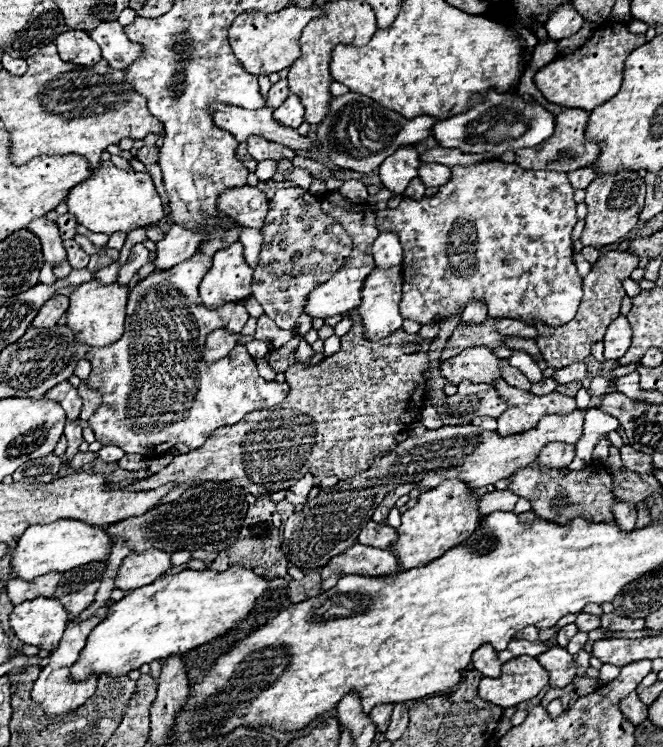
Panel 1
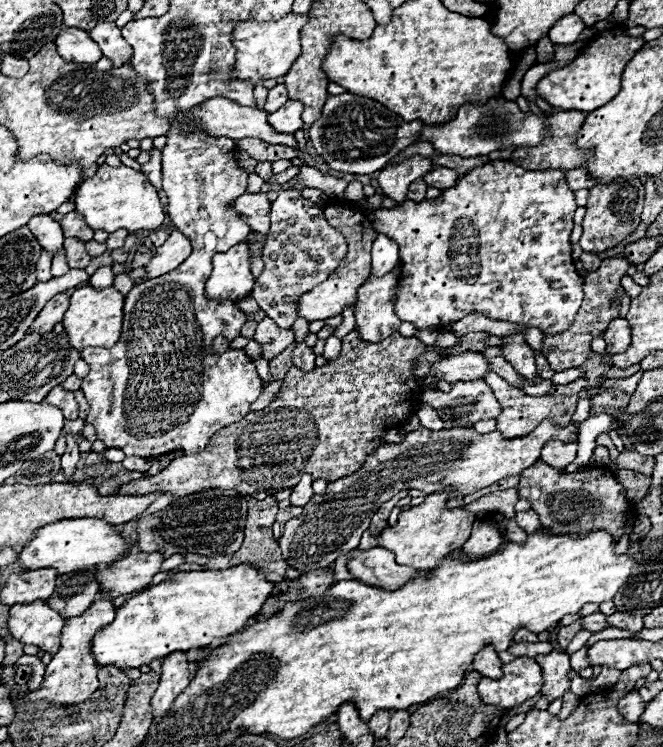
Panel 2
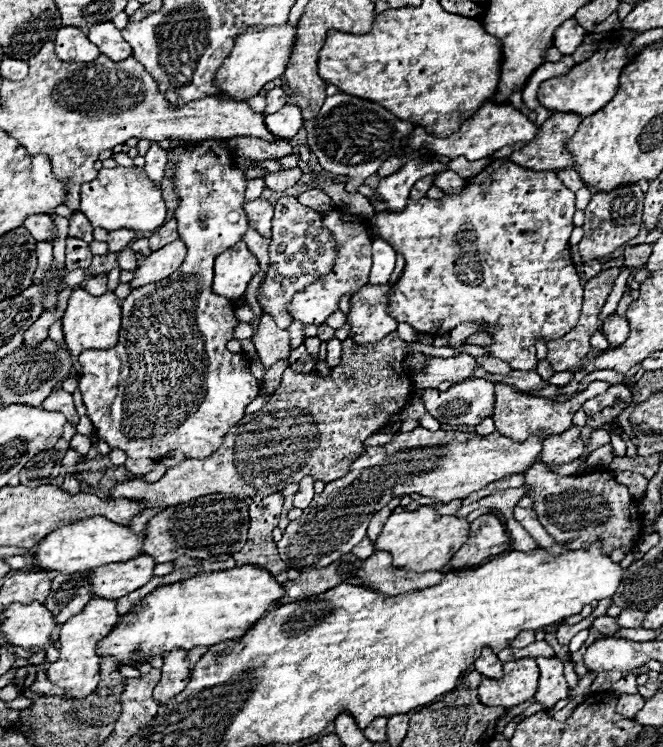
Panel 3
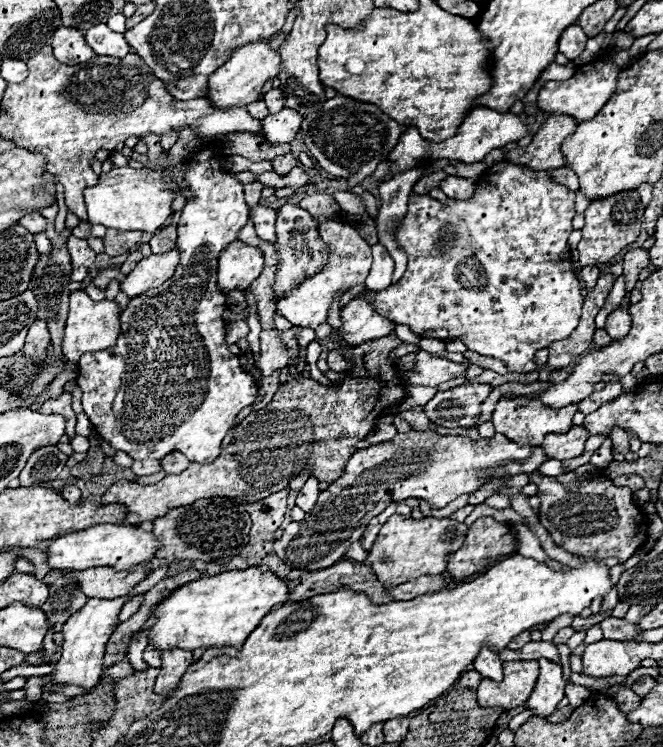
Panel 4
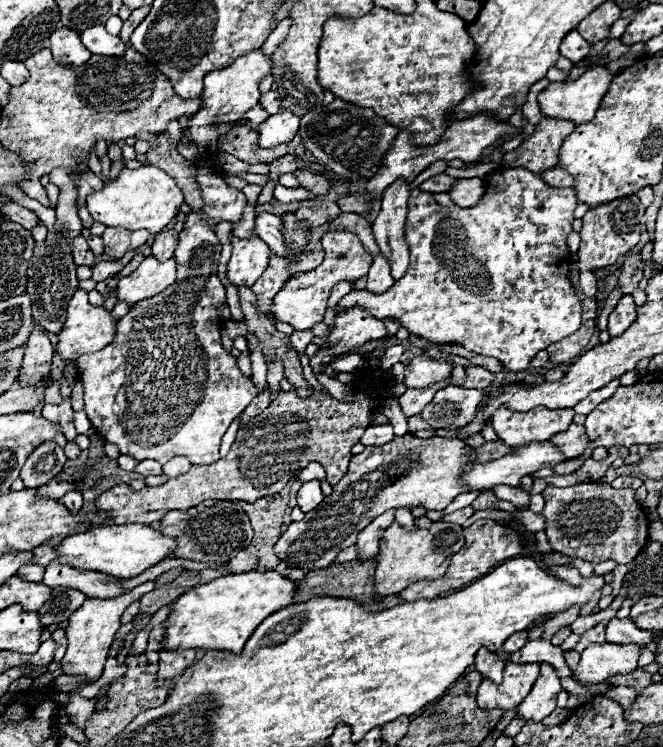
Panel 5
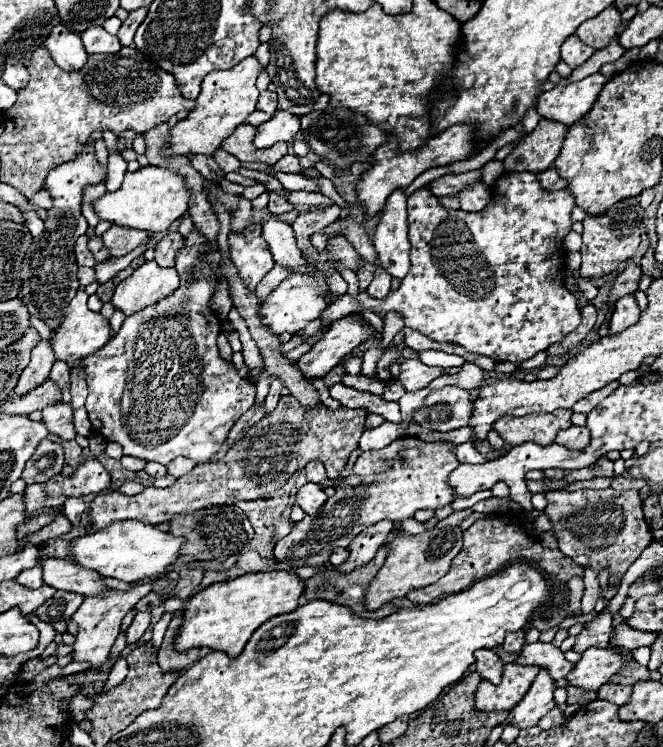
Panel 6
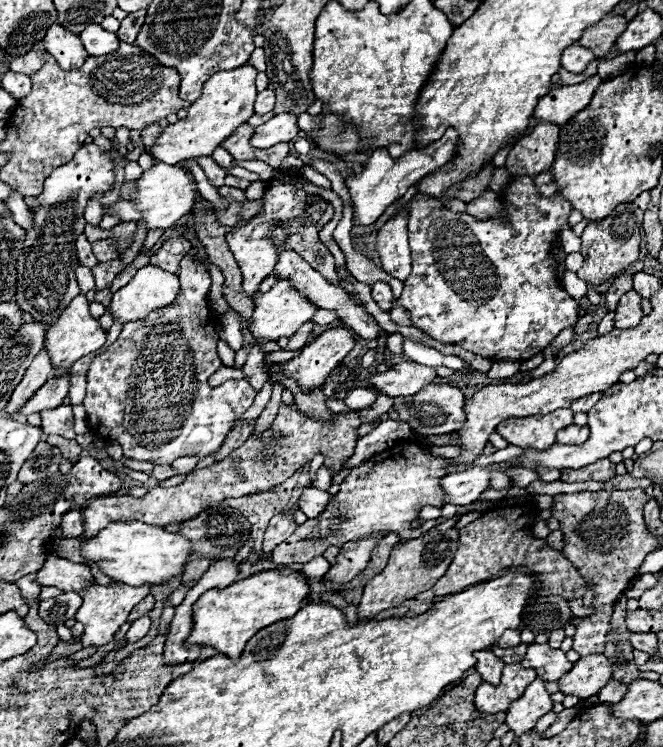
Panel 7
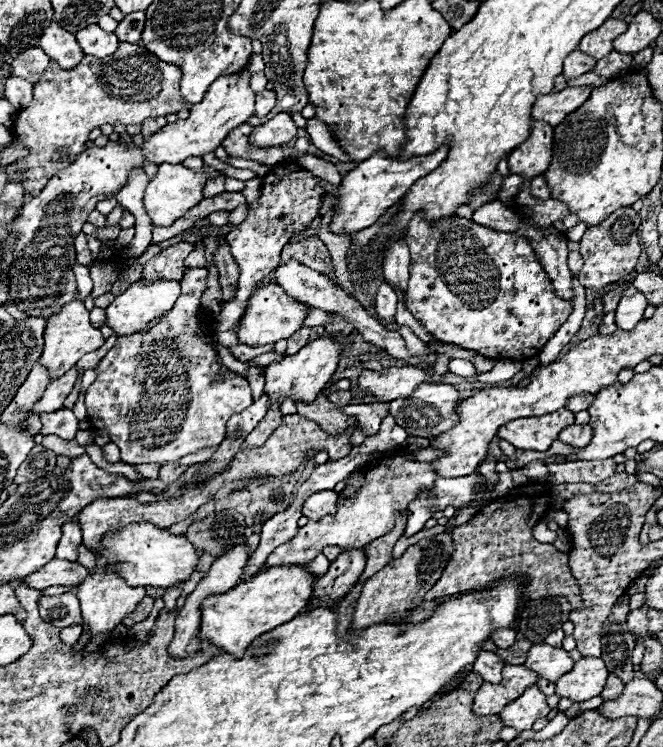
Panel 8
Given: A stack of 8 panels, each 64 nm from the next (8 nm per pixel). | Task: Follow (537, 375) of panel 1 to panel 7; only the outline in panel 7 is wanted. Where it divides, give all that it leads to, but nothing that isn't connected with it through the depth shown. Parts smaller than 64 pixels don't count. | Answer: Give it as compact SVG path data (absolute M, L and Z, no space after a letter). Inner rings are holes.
M520 176L506 184L500 204L502 210L498 216L478 220L464 212L450 212L436 198L416 194L408 202L412 272L404 282L402 294L394 300L394 306L404 306L410 312L412 324L438 342L458 344L468 352L492 360L520 362L544 352L562 330L572 328L578 322L578 302L560 288L556 260L552 258L554 240L558 240L562 228L568 228L572 204L560 194L548 198L540 196L534 178ZM318 310L318 312L314 314L314 318L312 318L312 322L320 324L320 326L330 324L330 322L334 322L334 320L338 320L338 314L336 314L334 310Z

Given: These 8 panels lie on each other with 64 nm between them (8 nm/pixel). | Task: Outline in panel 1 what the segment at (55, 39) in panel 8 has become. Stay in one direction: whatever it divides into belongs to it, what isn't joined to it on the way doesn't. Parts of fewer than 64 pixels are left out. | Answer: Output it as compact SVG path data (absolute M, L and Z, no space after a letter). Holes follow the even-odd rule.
M70 30L60 34L56 40L58 54L64 62L80 64L80 66L92 66L100 62L100 46L92 42L90 34L84 30Z

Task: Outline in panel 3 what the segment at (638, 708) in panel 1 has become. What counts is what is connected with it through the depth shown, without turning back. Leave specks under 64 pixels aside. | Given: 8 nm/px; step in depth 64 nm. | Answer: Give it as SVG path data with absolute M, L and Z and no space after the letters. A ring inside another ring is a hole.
M620 694L618 698L618 712L624 716L624 718L632 718L640 712L640 706L644 706L644 698L640 694Z

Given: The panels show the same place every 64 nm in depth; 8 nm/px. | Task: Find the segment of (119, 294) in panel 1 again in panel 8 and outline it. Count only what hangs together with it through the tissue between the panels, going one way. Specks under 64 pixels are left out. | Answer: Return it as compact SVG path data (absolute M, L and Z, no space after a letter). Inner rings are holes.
M72 300L68 306L62 306L62 310L58 314L54 314L48 320L46 332L44 332L44 350L40 356L40 362L50 370L50 378L60 378L62 374L66 374L84 354L98 350L104 344L104 336L100 332L100 328L94 328L90 318L88 318L88 310L84 306L84 300Z

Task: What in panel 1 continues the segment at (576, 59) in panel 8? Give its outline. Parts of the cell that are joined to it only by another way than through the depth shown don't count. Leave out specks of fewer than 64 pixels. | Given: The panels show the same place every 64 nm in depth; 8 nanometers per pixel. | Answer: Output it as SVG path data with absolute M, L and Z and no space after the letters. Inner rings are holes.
M564 2L554 12L550 12L550 16L546 20L546 30L548 30L550 38L562 40L562 38L568 38L574 32L578 32L582 22L584 22L584 18L574 10L574 6L570 2Z

